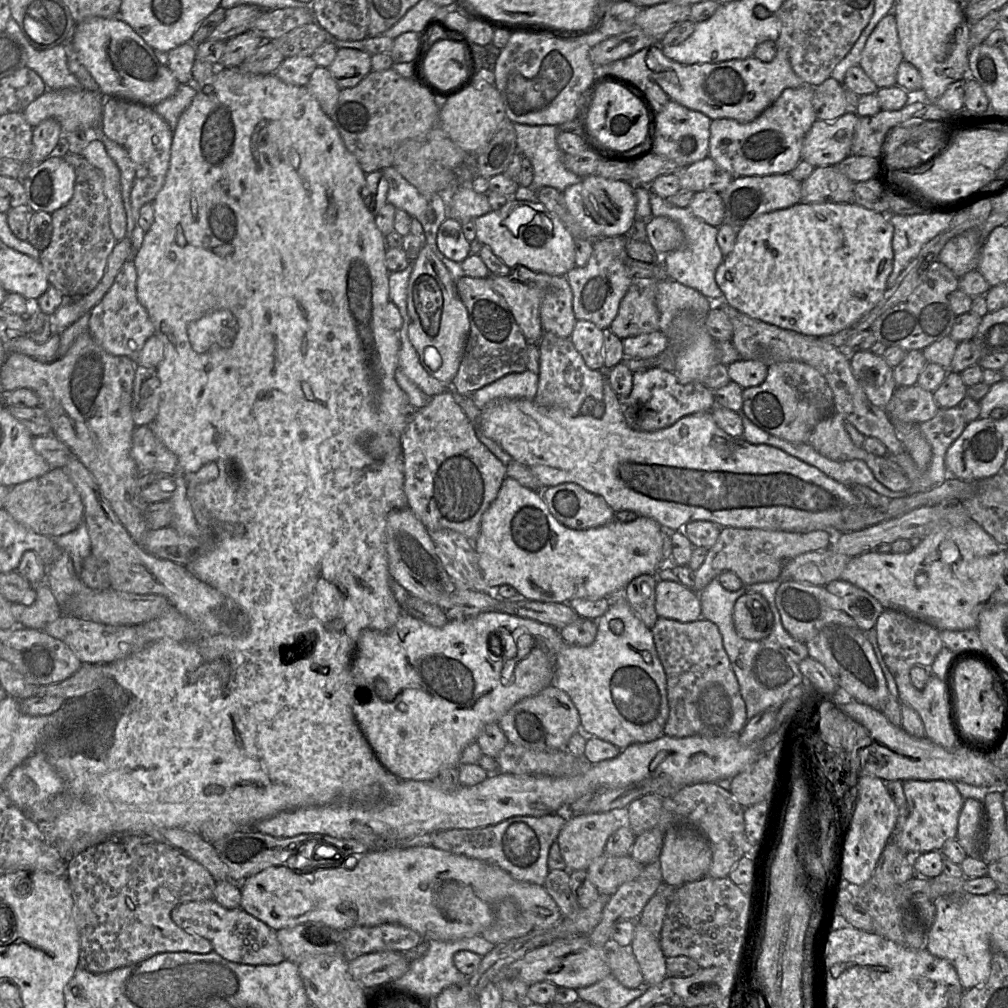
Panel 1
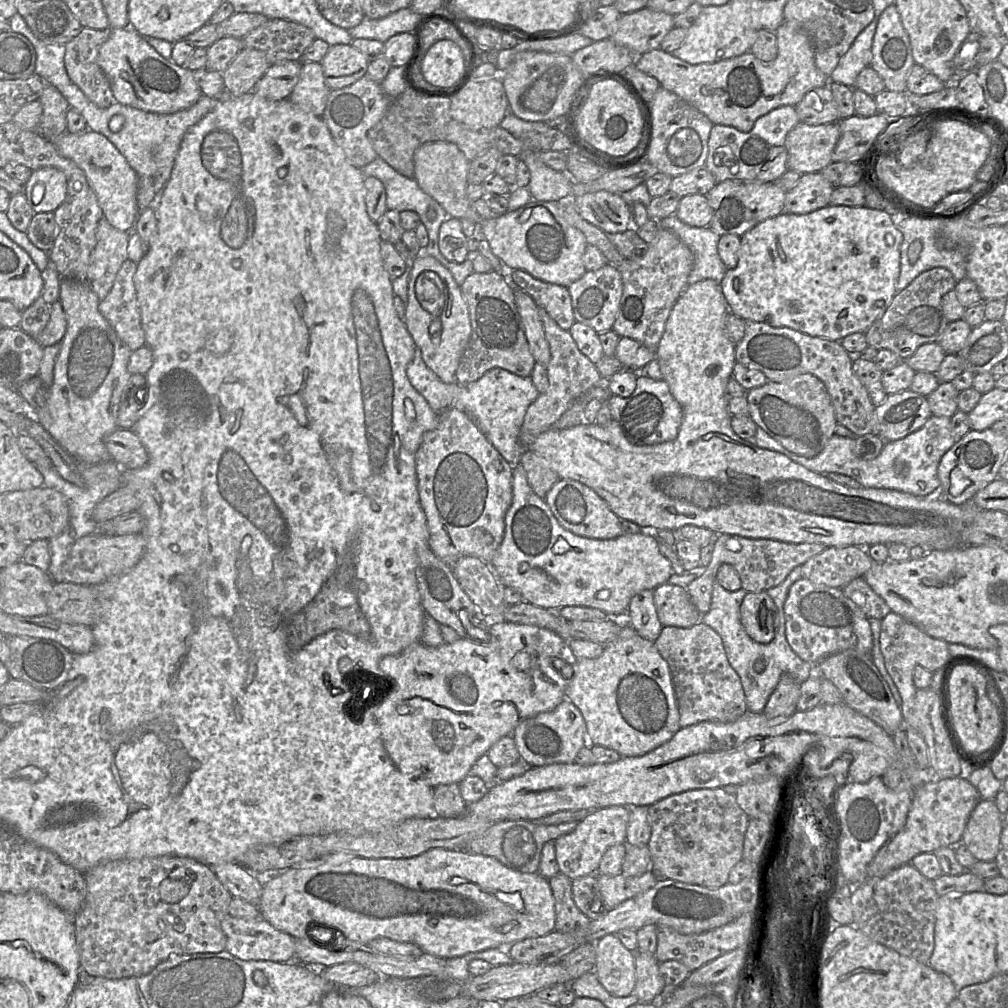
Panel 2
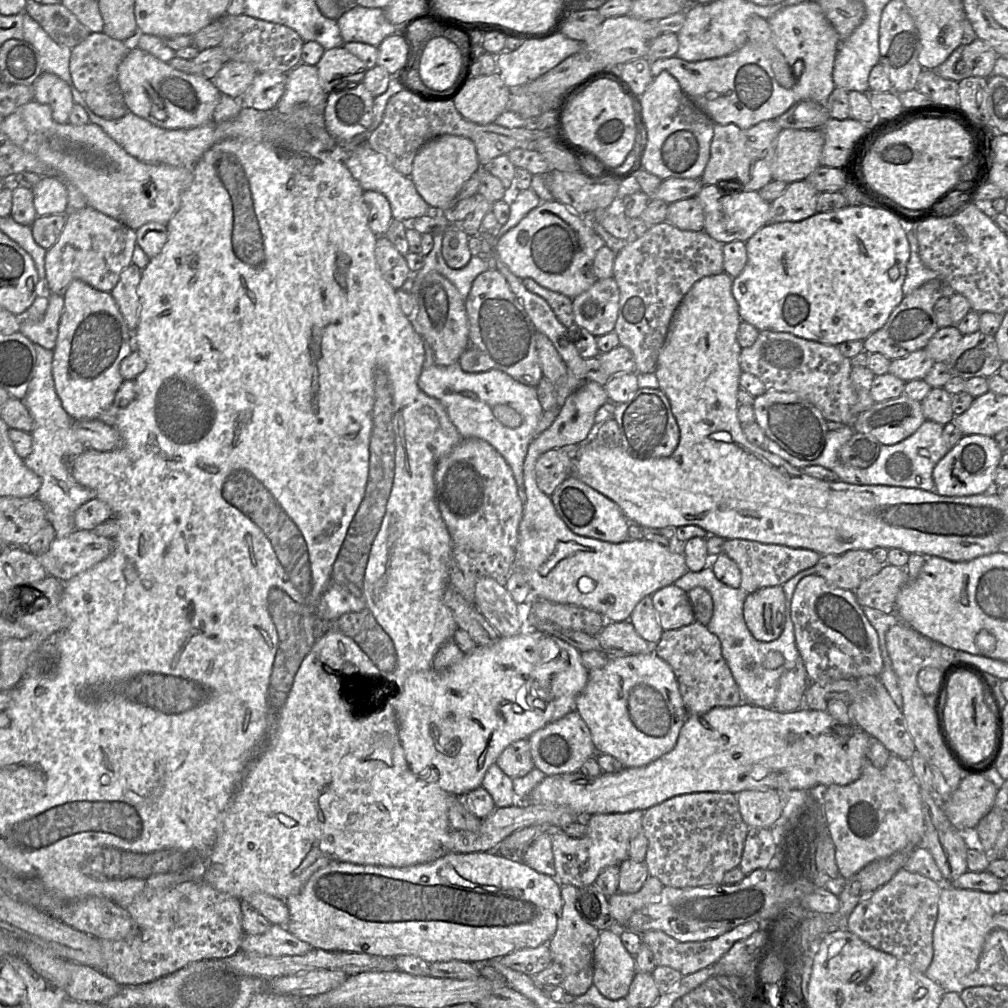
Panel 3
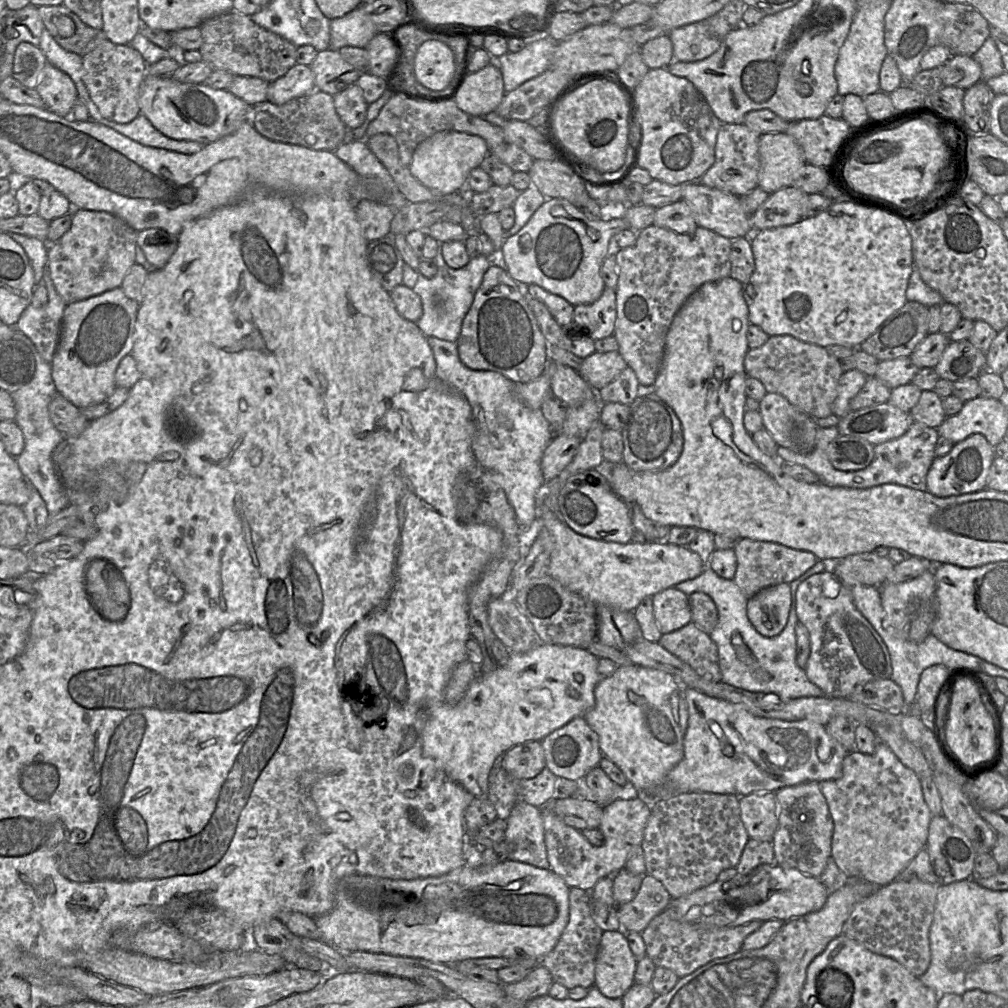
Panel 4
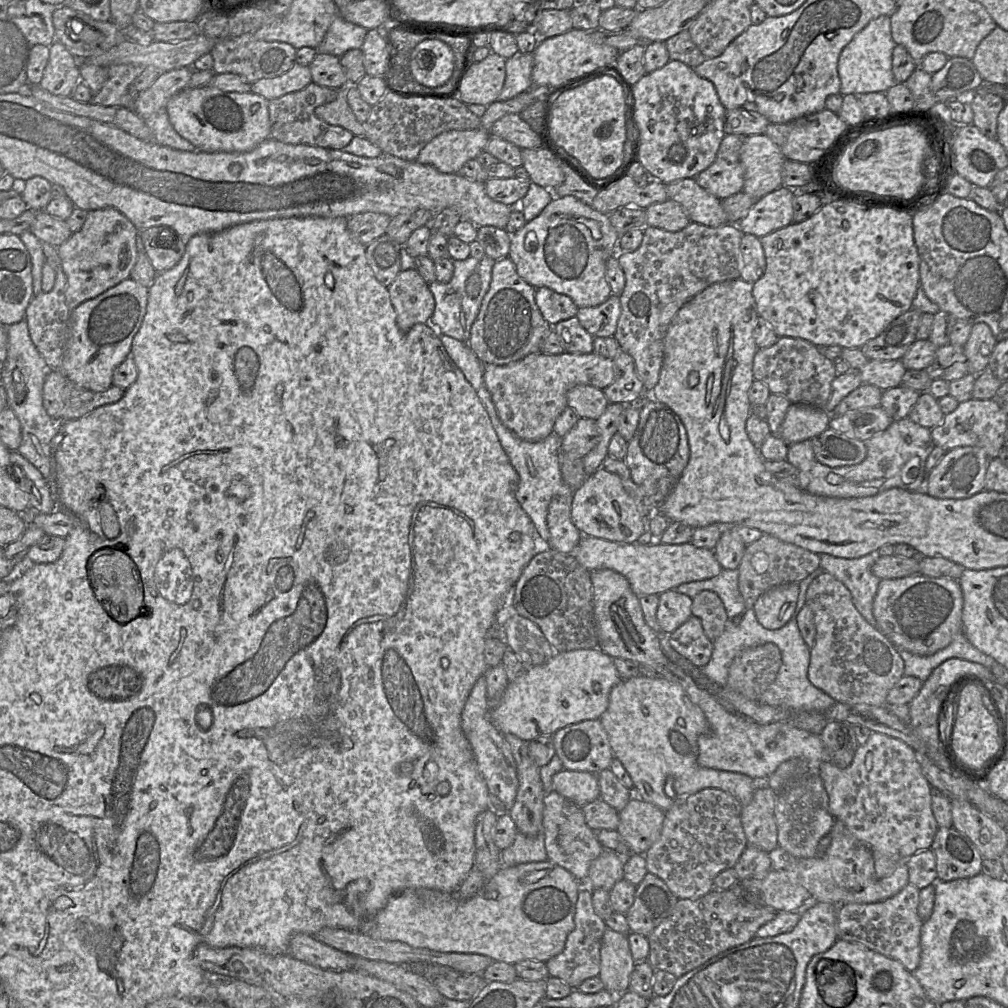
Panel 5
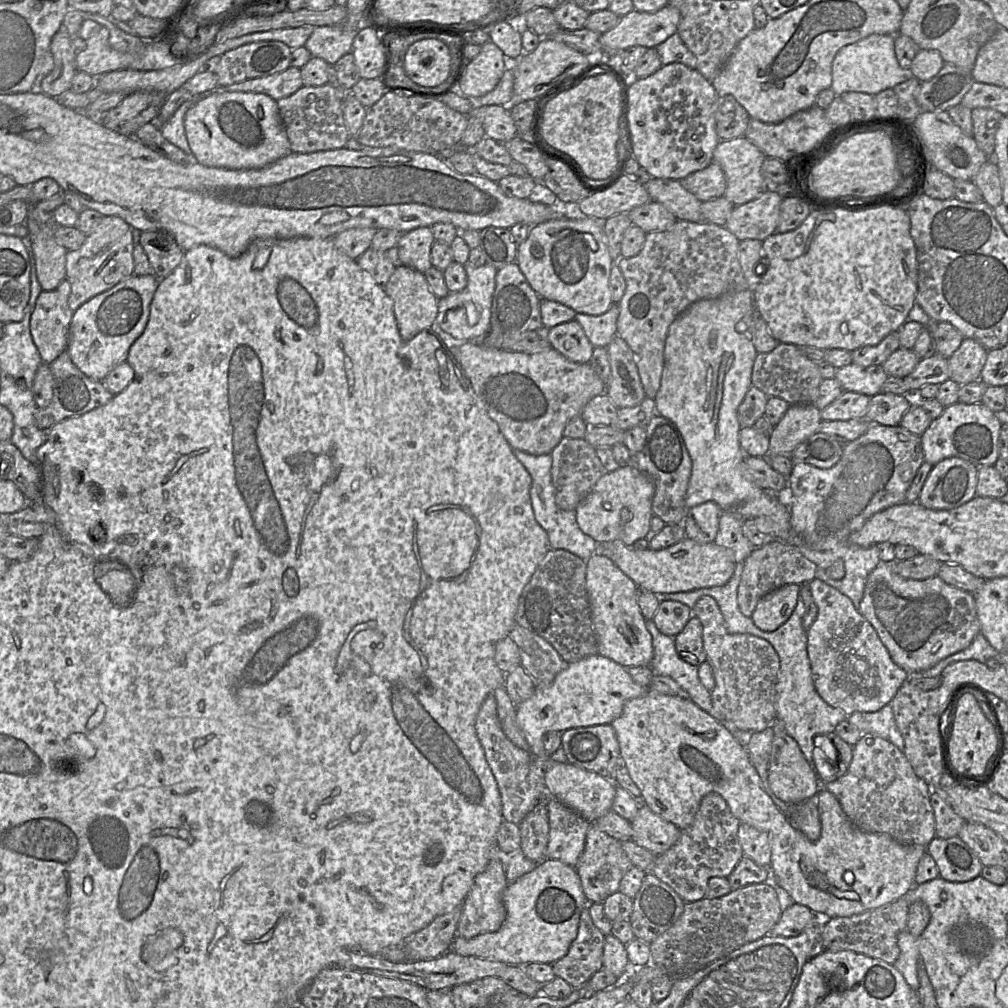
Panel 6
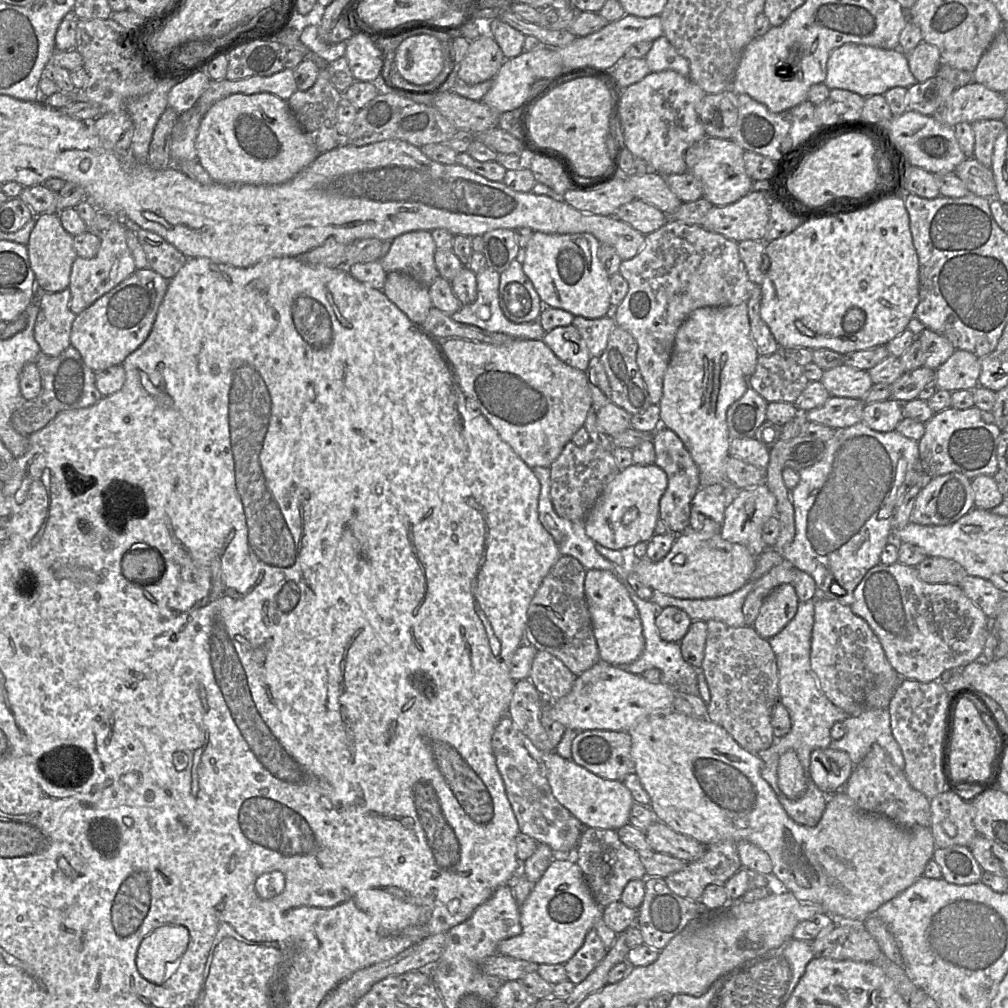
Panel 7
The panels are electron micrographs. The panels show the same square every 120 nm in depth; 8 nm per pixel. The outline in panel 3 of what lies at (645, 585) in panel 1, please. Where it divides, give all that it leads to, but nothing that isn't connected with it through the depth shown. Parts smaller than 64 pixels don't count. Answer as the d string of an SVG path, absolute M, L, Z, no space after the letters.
M651 596L642 598L633 609L629 622L636 632L652 646L661 639L663 629L658 621Z

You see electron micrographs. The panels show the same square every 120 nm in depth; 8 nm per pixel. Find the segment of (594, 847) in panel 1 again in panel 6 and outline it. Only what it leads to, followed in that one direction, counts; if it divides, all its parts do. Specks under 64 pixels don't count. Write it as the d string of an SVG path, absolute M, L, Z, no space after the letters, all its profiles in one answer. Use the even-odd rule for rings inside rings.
M552 796L548 799L547 810L549 819L549 838L545 858L559 860L575 868L585 848L586 834L590 822ZM646 805L640 806L630 824L633 830L632 841L655 855L665 853L681 836L677 826L655 814Z

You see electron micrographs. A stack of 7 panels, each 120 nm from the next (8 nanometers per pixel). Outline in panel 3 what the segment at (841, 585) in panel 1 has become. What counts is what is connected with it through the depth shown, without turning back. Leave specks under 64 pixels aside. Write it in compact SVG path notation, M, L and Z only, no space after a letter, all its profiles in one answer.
M884 564L876 575L862 582L855 590L857 602L886 614L895 611L895 600L901 587L908 582L906 567Z

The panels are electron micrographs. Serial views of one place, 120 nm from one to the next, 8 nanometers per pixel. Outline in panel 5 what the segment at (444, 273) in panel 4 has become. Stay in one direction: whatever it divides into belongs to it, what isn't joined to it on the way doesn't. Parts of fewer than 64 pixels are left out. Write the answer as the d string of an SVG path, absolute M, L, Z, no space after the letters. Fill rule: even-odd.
M485 255L481 260L468 257L465 260L452 262L454 265L454 273L448 283L441 284L435 281L429 284L429 290L435 300L435 309L430 318L430 324L436 327L443 335L467 343L471 326L477 318L483 297L489 290L492 268L496 261ZM473 274L479 276L481 284L481 289L477 297L470 297L465 292L466 281Z

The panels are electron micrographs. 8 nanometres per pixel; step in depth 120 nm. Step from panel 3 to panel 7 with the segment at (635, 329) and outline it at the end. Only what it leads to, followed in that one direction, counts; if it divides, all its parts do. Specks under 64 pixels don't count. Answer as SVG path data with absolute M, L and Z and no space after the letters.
M668 220L658 230L645 235L644 247L630 260L620 264L619 273L628 283L628 292L615 311L616 325L629 332L638 345L636 361L650 400L658 405L663 395L663 380L671 359L676 333L694 310L747 303L756 284L750 281L738 253L738 244L700 225Z

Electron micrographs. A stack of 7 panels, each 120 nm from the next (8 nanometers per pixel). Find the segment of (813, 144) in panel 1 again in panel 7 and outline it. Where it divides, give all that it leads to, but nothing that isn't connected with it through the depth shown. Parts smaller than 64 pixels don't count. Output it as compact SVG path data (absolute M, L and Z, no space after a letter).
M705 136L685 153L687 172L702 183L703 197L714 206L725 206L738 201L752 190L753 181L747 175L743 160L744 149L732 139Z

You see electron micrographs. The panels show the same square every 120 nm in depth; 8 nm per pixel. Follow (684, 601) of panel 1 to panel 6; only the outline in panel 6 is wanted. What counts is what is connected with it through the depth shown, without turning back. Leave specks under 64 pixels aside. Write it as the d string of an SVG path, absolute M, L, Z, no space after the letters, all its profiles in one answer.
M672 600L660 601L653 617L657 629L664 635L675 637L692 616L692 609L687 605Z

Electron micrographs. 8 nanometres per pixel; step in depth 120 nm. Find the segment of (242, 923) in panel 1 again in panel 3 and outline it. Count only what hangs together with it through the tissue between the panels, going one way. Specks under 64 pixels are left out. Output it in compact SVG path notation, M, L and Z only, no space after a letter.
M272 924L270 929L258 935L244 934L240 950L265 956L282 957L303 955L314 948L291 934L286 927Z

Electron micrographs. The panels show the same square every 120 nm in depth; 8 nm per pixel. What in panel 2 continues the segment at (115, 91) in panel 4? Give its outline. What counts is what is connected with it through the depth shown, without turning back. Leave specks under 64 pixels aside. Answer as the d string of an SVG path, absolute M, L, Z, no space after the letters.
M82 28L65 47L65 68L70 80L99 108L117 103L108 78L97 63L99 49L109 38L110 28Z

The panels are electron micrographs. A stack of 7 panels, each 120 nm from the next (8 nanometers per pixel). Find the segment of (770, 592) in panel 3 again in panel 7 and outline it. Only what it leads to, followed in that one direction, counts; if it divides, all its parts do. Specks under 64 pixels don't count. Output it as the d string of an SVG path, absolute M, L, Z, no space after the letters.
M792 584L774 589L762 602L753 627L763 638L778 634L795 616L799 599Z

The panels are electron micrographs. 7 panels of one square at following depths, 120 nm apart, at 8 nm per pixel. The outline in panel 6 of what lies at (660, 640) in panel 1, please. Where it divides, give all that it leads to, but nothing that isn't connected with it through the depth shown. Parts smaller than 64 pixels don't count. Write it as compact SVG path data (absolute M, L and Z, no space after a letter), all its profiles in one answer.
M692 615L684 629L674 637L678 656L696 667L706 661L702 633L701 621Z

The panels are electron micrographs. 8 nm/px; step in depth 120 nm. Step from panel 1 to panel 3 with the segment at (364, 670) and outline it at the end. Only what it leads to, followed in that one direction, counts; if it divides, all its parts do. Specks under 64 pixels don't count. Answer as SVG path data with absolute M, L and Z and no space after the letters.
M526 629L515 636L500 637L498 642L492 646L476 646L472 651L465 654L461 660L444 670L436 671L430 668L425 671L411 673L404 680L402 687L397 689L390 698L396 713L399 739L411 771L419 774L428 768L432 769L437 777L438 785L452 796L461 797L482 786L488 768L496 763L497 758L507 746L517 740L528 739L535 731L543 728L548 723L561 719L575 709L575 699L585 688L588 675L589 671L582 664L581 652L574 646L554 635L532 629Z

